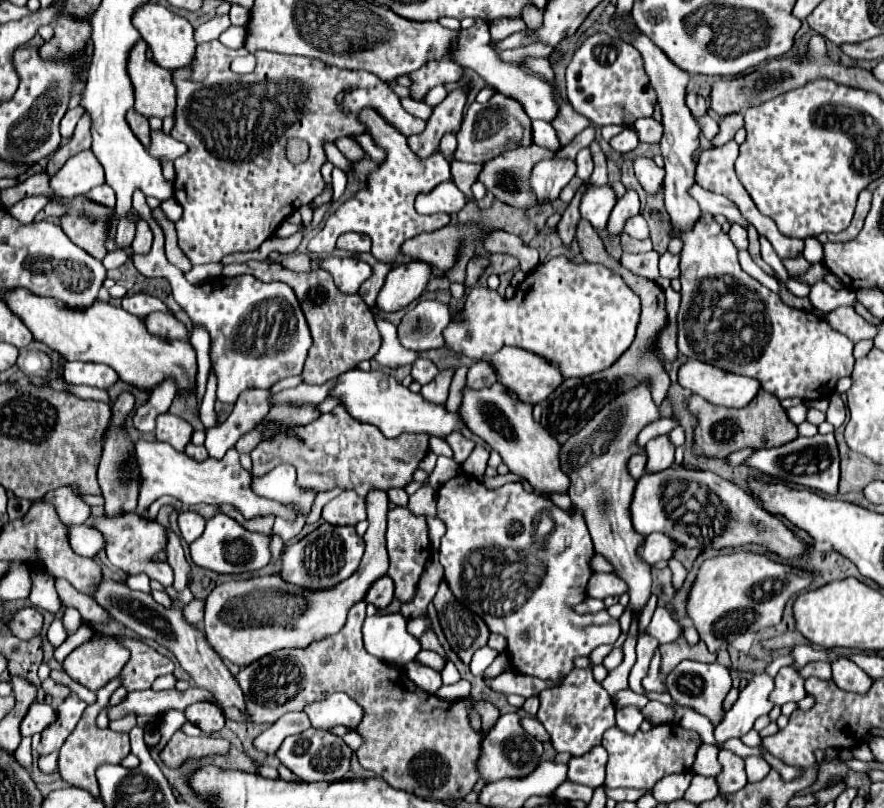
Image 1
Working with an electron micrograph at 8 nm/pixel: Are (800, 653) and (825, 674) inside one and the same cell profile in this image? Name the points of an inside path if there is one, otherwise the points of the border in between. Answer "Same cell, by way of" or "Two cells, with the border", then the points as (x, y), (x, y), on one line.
Two cells, with the border (799, 671), (803, 666), (809, 664), (809, 662), (831, 662)

